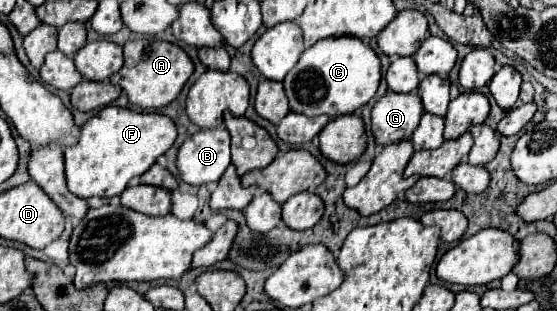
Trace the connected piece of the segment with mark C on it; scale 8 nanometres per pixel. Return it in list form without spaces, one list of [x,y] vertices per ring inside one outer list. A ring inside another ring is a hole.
[[[338,36],[318,40],[306,48],[298,64],[286,74],[284,90],[290,100],[290,110],[306,116],[328,114],[336,118],[362,108],[378,90],[382,78],[382,66],[376,52],[354,36]]]

